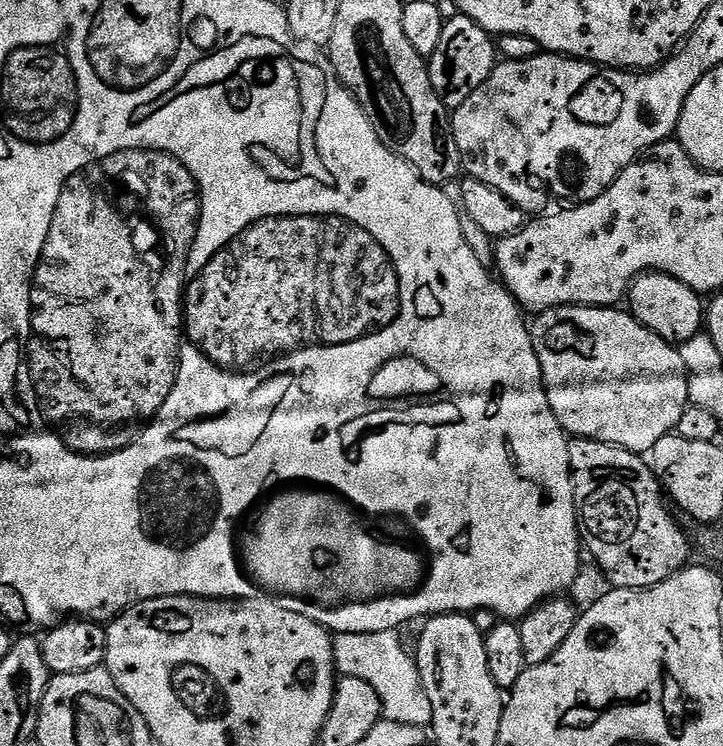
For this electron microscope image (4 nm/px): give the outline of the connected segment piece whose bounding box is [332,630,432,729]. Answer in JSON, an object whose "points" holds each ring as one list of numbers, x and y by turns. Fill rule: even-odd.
{"points":[[382,630,374,634,336,634,333,635,334,660,340,676,362,678,378,690,382,702,383,719,390,722,407,722,410,726,422,726,427,729,432,722,430,698,422,686,420,671,415,655,404,645,397,630]]}

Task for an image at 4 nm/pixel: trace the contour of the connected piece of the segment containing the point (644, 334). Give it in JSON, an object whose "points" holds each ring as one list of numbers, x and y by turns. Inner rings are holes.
{"points":[[616,306,551,308,531,321,530,331,538,362,542,366,550,410,554,410,569,437,597,440,637,454,648,454,658,438,666,438,676,432,682,414,690,407,688,371,677,345,668,344,654,334,654,330,642,326,642,322,634,319,631,312,620,310]]}

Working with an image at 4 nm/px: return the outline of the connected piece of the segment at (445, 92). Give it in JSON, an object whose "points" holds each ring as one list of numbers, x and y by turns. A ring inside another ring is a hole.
{"points":[[460,15,445,23,438,50,434,50,428,60,428,73,438,98,449,110,462,106,462,102,466,102,466,98,470,98,470,94,474,94,474,90,478,90,478,86,490,78,498,63,496,48,492,43,494,40,490,33,469,16]]}

